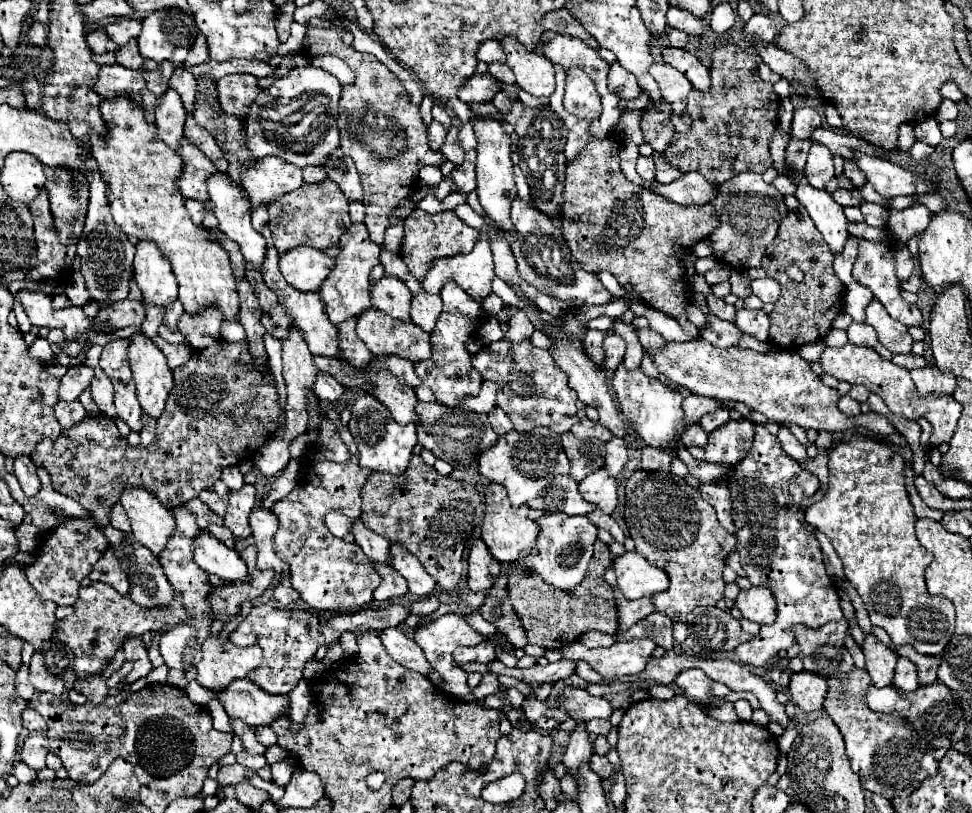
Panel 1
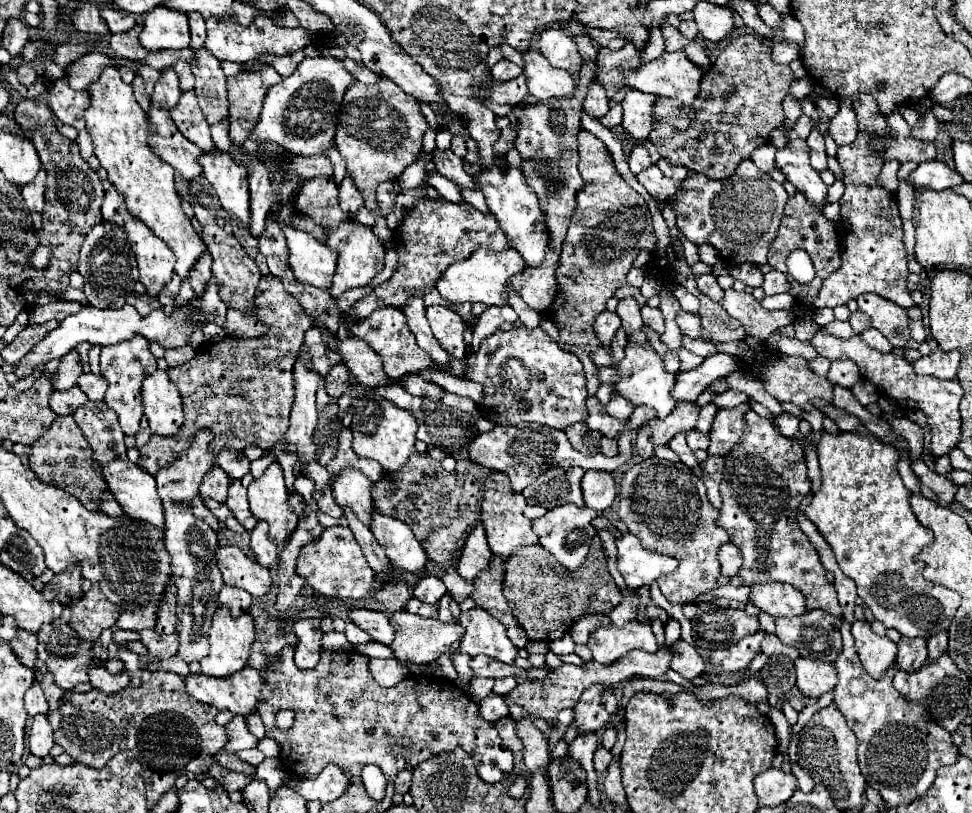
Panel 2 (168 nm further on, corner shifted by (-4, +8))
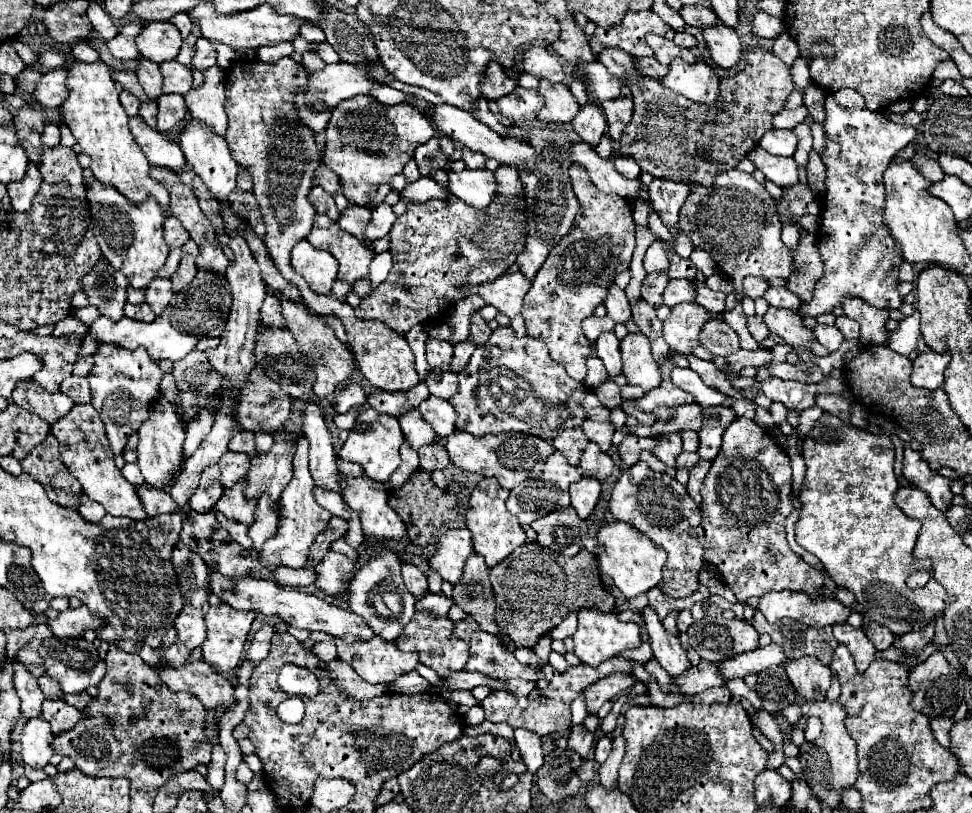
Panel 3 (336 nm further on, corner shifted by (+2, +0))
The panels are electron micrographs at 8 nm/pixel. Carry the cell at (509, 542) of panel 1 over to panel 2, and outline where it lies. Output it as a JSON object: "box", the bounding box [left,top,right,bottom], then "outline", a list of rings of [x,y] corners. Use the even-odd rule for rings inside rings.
{"box":[481,472,537,556],"outline":[[[491,472],[485,478],[485,490],[483,490],[483,502],[481,502],[481,522],[485,526],[487,544],[493,552],[493,556],[511,556],[515,548],[519,546],[531,546],[537,544],[537,534],[531,528],[531,520],[523,516],[527,502],[521,494],[515,494],[511,490],[509,478],[503,472]]]}

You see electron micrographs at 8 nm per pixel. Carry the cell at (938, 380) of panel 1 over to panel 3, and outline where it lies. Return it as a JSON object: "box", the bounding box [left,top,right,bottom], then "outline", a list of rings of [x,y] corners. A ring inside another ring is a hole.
{"box":[911,350,951,390],"outline":[[[933,350],[923,352],[917,356],[913,362],[913,374],[911,374],[911,384],[917,388],[927,388],[927,390],[937,390],[945,382],[945,368],[949,366],[951,356],[937,354]]]}

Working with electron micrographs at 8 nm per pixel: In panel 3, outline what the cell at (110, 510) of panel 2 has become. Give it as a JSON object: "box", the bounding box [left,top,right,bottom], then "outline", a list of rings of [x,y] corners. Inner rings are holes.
{"box":[79,494,107,522],"outline":[[[83,494],[79,502],[81,502],[81,506],[79,506],[79,514],[81,514],[85,520],[89,520],[89,522],[99,522],[99,520],[107,514],[105,508],[103,508],[99,502],[91,500],[87,494]]]}

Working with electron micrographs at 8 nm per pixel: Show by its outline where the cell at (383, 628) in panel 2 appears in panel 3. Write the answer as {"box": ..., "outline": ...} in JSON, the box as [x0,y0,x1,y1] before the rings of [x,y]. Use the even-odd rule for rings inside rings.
{"box":[209,570,373,642],"outline":[[[211,570],[209,576],[209,584],[211,584],[211,592],[225,604],[237,608],[237,610],[255,610],[261,614],[277,614],[279,618],[283,618],[287,624],[295,626],[295,628],[305,628],[305,630],[323,630],[329,632],[337,638],[343,638],[347,642],[353,640],[371,640],[373,638],[373,630],[371,626],[357,616],[351,610],[339,608],[335,604],[325,602],[323,598],[299,592],[299,590],[287,590],[277,586],[273,580],[263,580],[263,578],[253,578],[253,576],[243,576],[243,578],[227,578],[223,576],[219,570]]]}

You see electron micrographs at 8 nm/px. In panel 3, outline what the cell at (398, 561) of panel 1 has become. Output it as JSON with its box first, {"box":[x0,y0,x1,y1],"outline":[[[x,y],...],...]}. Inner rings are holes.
{"box":[343,480,407,540],"outline":[[[347,480],[347,492],[343,492],[343,500],[353,508],[363,524],[363,534],[373,540],[407,540],[407,532],[403,520],[389,508],[387,490],[383,484],[369,480]]]}

